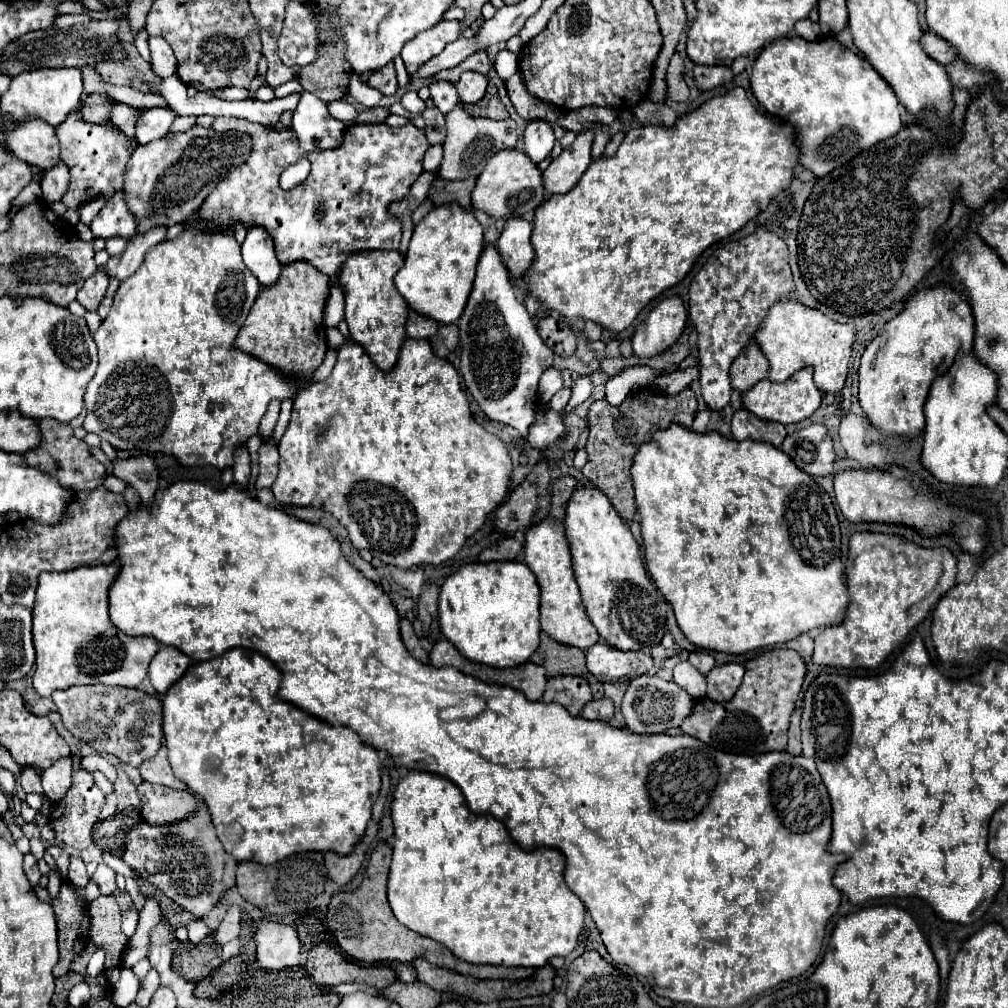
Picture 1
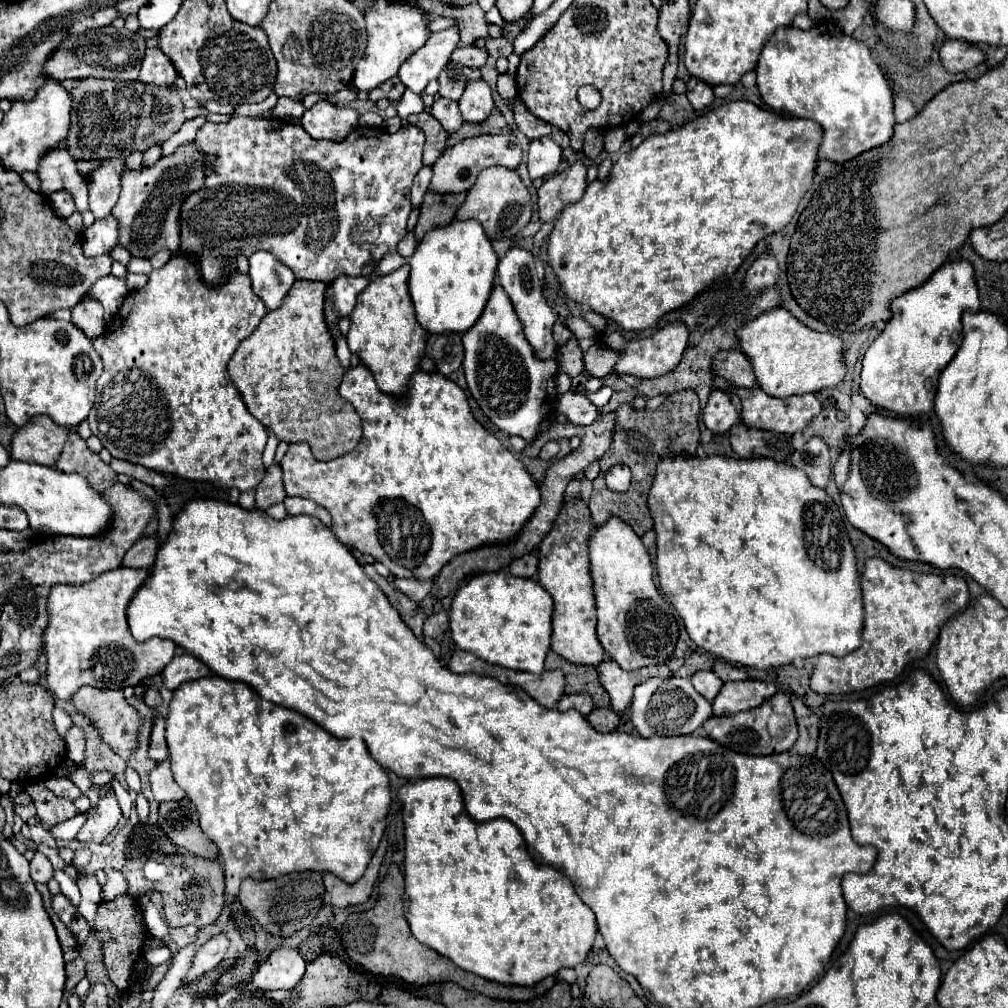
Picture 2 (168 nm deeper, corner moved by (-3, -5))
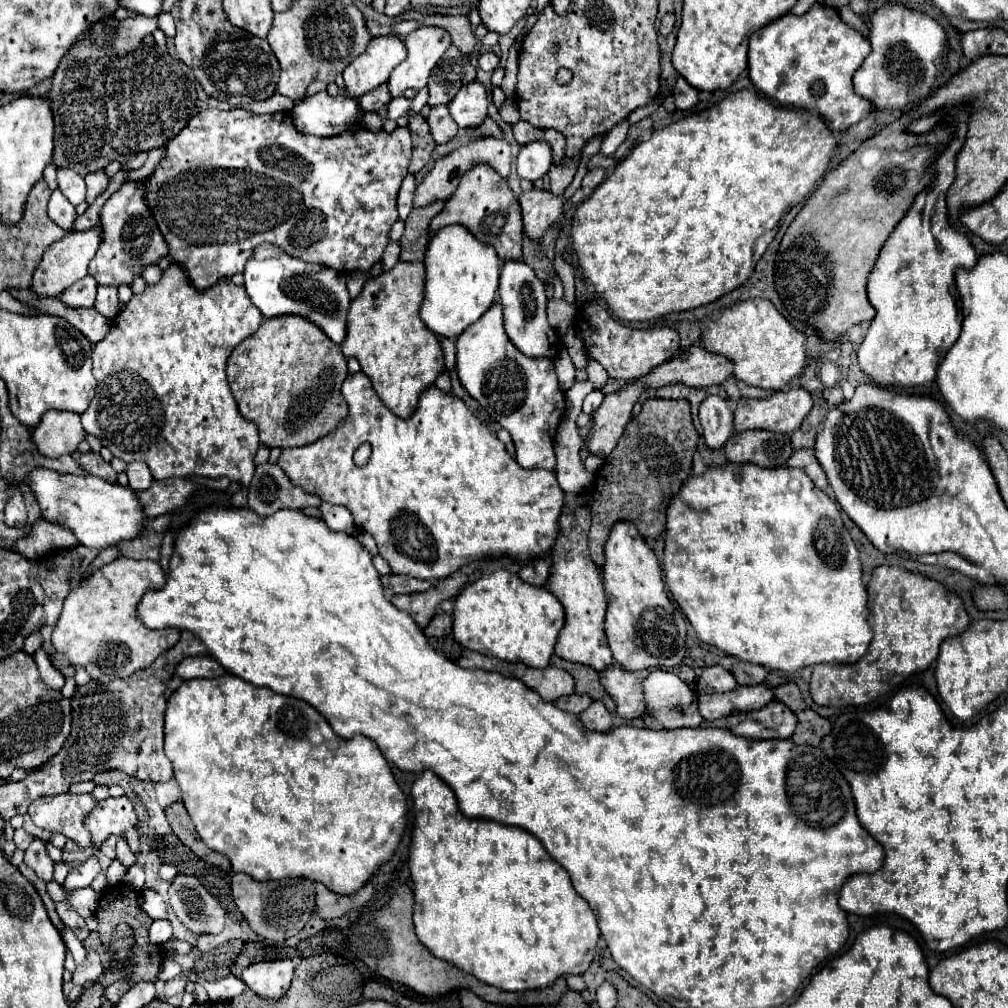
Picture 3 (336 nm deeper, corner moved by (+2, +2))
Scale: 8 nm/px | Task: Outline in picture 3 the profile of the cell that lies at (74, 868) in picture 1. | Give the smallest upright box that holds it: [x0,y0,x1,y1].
[28,794,98,848]

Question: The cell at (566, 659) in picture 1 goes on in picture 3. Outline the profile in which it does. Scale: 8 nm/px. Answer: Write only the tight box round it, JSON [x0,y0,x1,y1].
[550,656,616,712]

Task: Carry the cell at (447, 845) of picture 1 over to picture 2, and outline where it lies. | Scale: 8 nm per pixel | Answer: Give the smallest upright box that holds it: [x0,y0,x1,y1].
[397,777,597,985]

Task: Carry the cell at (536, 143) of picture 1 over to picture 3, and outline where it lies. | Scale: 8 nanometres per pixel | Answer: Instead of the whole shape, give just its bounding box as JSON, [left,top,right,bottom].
[516,142,552,182]

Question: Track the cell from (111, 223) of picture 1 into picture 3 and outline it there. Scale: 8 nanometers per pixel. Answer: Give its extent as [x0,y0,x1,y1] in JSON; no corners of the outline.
[32,228,102,296]

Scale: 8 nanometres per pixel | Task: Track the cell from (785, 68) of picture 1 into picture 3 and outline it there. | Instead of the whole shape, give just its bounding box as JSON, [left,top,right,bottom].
[748,4,872,132]

